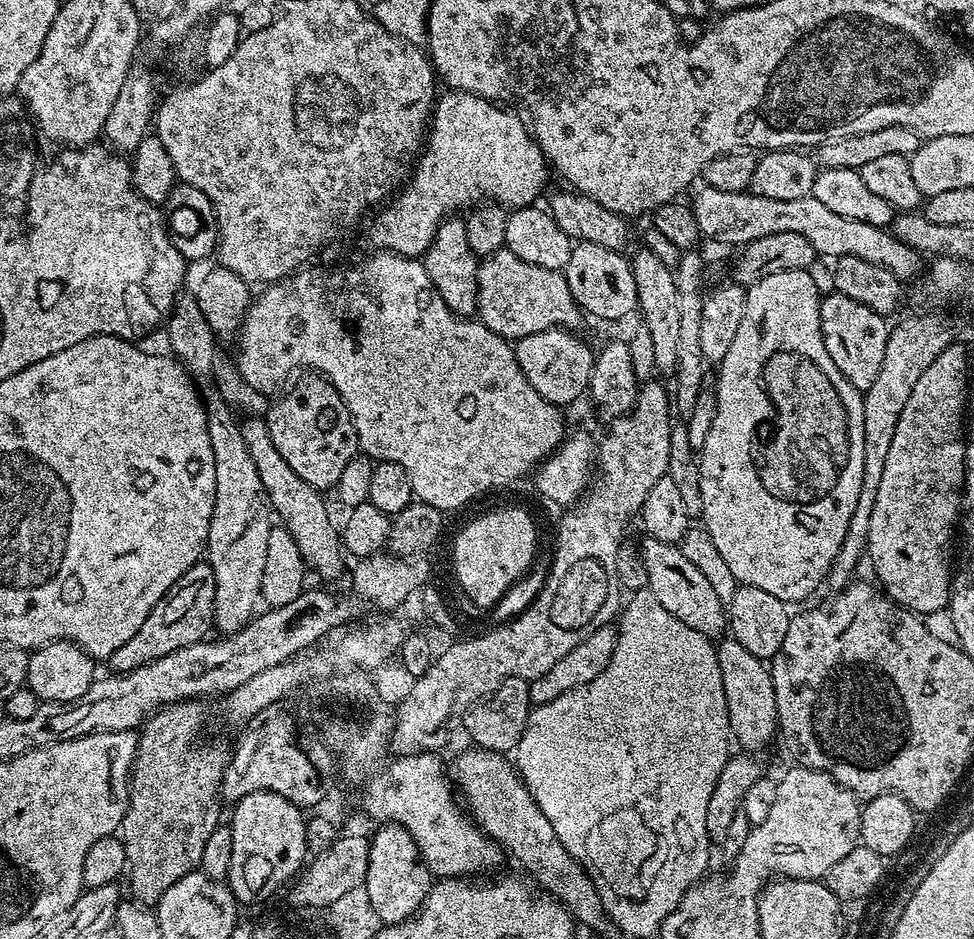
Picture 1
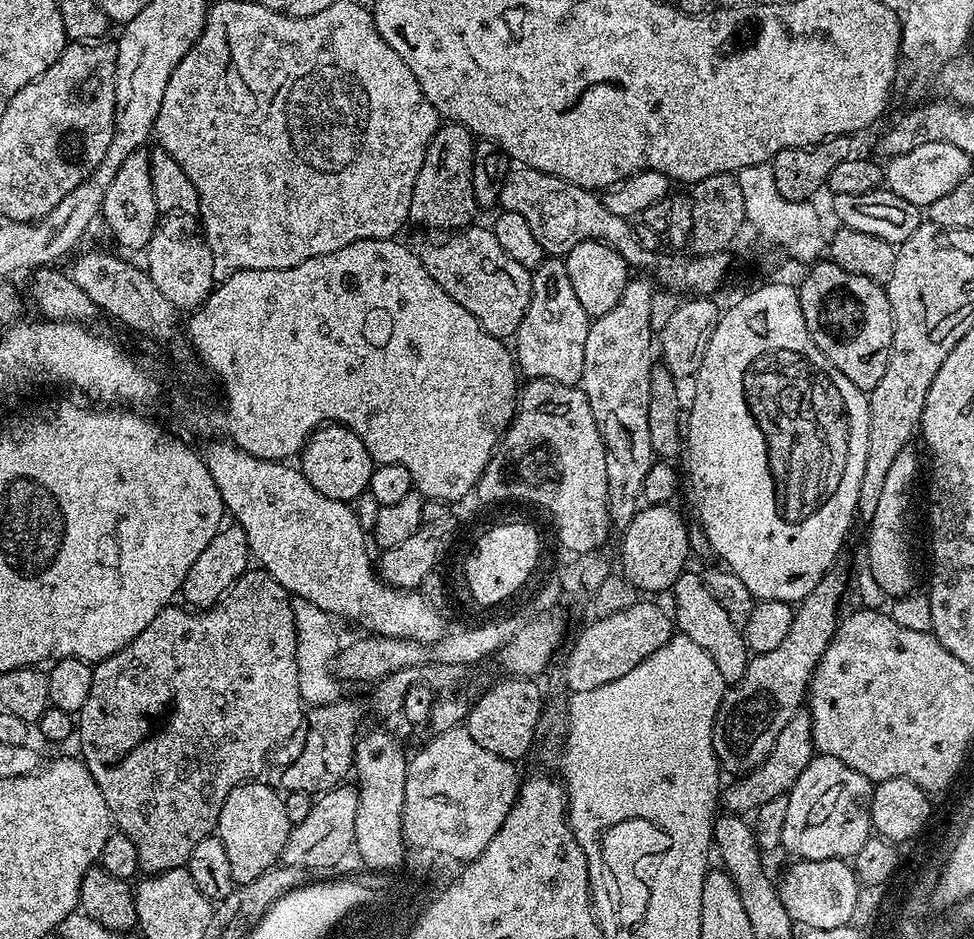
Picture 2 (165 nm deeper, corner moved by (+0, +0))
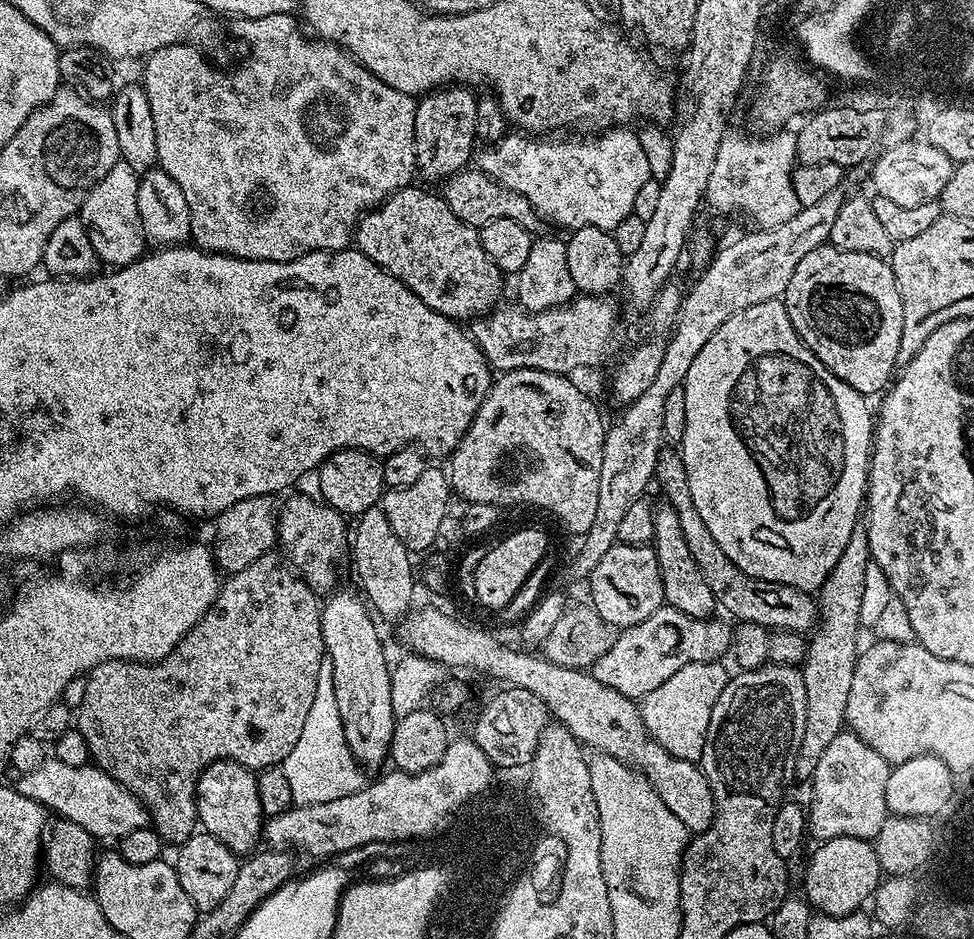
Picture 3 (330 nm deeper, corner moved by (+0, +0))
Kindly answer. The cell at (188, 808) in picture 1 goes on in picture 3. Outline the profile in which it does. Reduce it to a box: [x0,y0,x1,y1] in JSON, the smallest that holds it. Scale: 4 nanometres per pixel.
[75,554,326,846]

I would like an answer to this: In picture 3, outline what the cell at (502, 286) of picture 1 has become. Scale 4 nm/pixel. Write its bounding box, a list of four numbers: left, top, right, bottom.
[354,187,505,322]

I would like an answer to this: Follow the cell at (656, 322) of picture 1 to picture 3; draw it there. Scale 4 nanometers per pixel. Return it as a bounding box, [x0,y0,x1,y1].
[654,451,818,634]

